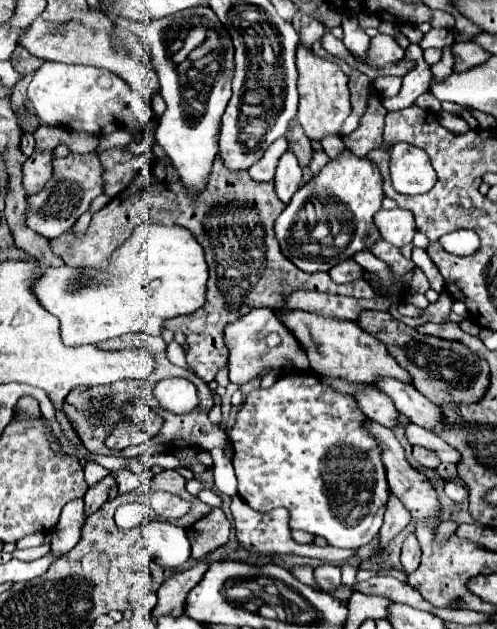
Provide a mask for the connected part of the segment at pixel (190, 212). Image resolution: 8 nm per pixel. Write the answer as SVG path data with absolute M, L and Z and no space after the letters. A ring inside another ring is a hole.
M154 145L154 153L158 155L158 163L148 169L142 171L126 189L124 193L120 193L116 199L112 199L104 209L100 209L88 229L84 231L84 235L76 235L74 231L68 231L56 239L50 239L50 247L52 253L58 255L60 259L64 259L66 265L72 267L102 267L104 261L108 261L108 255L112 255L112 251L116 247L120 247L120 243L124 243L124 239L128 239L128 235L132 235L132 231L140 225L140 223L160 223L160 225L184 225L192 231L192 235L198 239L198 243L204 247L206 251L206 263L210 269L210 279L208 279L208 295L206 295L206 303L200 311L192 313L192 315L184 315L184 317L176 317L170 319L166 323L168 329L172 331L182 331L186 335L186 341L190 345L188 351L188 365L194 369L194 373L210 383L218 369L222 365L226 365L228 361L228 347L224 343L224 327L228 323L234 323L236 319L240 319L242 315L246 315L248 311L256 309L256 307L272 307L272 309L280 309L280 303L284 303L284 295L292 293L294 289L308 289L308 291L324 291L324 293L336 293L336 295L348 295L348 297L364 297L370 299L370 295L374 293L372 287L368 287L366 281L356 279L352 283L344 283L338 285L330 279L328 273L306 273L294 267L292 261L284 259L284 255L280 253L278 247L278 239L274 235L274 221L276 217L284 211L284 205L280 203L280 199L276 199L274 193L274 183L256 183L250 179L250 175L246 171L228 171L224 167L224 163L220 163L220 157L216 159L214 167L212 167L212 175L210 175L210 183L208 189L204 193L200 193L200 197L188 197L188 193L184 191L182 183L178 181L176 169L170 165L170 159L164 157L164 151L160 145ZM244 189L248 189L250 193L250 201L254 201L254 189L256 189L256 203L254 205L244 205L240 207L236 201L242 199L242 193L246 193Z

